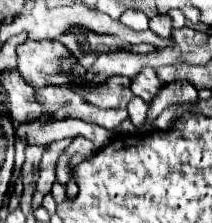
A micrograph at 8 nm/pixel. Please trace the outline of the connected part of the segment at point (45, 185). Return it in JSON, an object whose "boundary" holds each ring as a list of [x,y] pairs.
{"boundary":[[[63,139],[63,141],[53,141],[47,145],[41,165],[39,165],[39,181],[37,181],[37,189],[33,195],[33,207],[39,207],[43,195],[47,195],[51,191],[51,185],[55,181],[55,165],[57,165],[59,149],[65,149],[69,143],[71,143],[71,139]]]}

